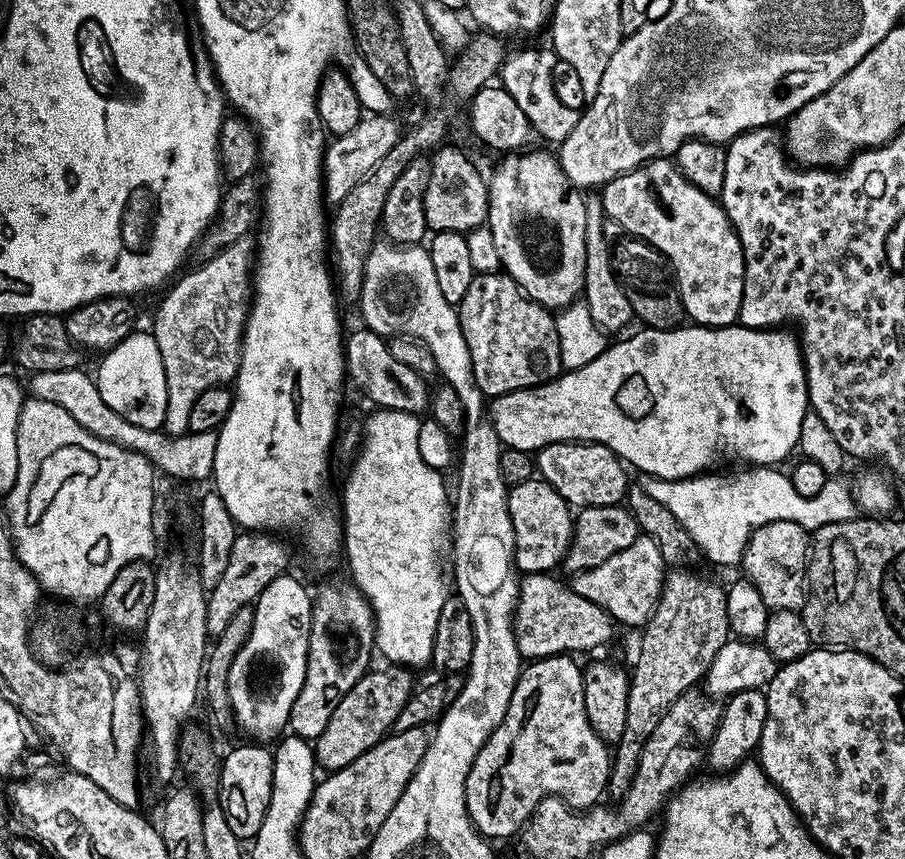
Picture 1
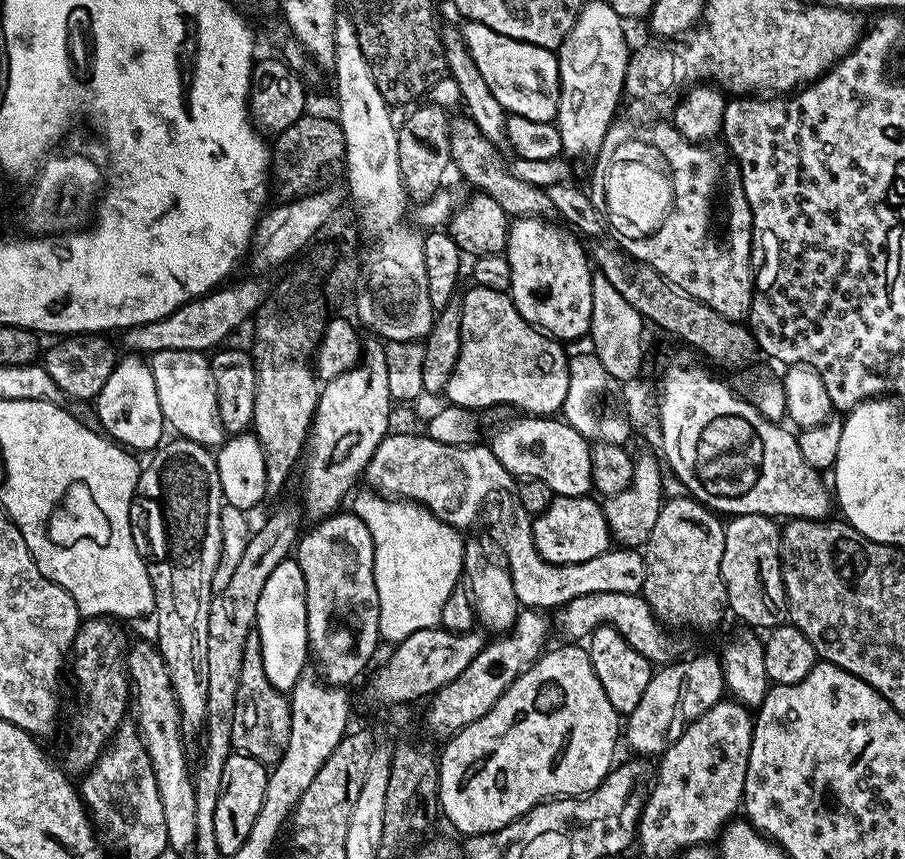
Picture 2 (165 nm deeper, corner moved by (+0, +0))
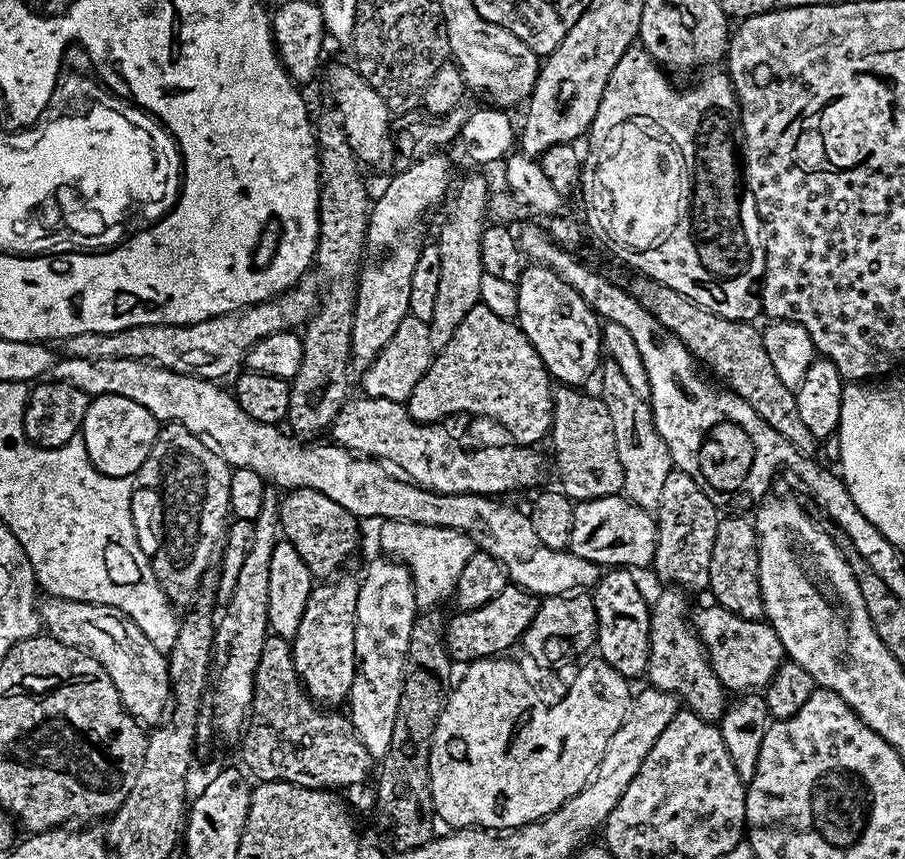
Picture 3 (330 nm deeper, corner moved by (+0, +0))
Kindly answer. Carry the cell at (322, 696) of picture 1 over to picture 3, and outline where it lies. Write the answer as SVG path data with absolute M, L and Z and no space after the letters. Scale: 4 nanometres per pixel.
M297 488L289 491L280 502L283 539L290 541L294 550L302 554L302 562L306 562L316 578L328 578L339 573L340 564L355 554L356 543L360 540L360 528L356 524L359 524L357 517L351 516L345 508L317 489Z

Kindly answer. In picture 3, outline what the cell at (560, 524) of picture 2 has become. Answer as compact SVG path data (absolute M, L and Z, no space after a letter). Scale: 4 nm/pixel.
M623 494L579 501L572 509L568 548L578 558L586 558L601 566L615 566L629 570L651 569L656 549L656 517L649 509L639 508L637 504L632 504Z

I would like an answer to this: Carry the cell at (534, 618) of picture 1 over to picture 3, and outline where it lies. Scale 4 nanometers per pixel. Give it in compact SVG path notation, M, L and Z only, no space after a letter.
M715 602L709 605L709 608L700 608L697 612L695 609L690 623L708 653L714 674L732 694L752 694L767 689L778 666L786 659L782 642L772 625L763 619L742 618Z

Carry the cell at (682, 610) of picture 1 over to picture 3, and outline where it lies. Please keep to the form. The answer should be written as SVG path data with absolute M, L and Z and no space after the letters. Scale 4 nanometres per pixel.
M673 470L662 485L662 498L660 507L655 513L656 517L656 549L652 559L651 571L668 586L675 586L685 593L705 591L710 582L710 554L714 554L714 538L721 522L718 509L702 490L698 490L698 482L690 478L690 474Z

